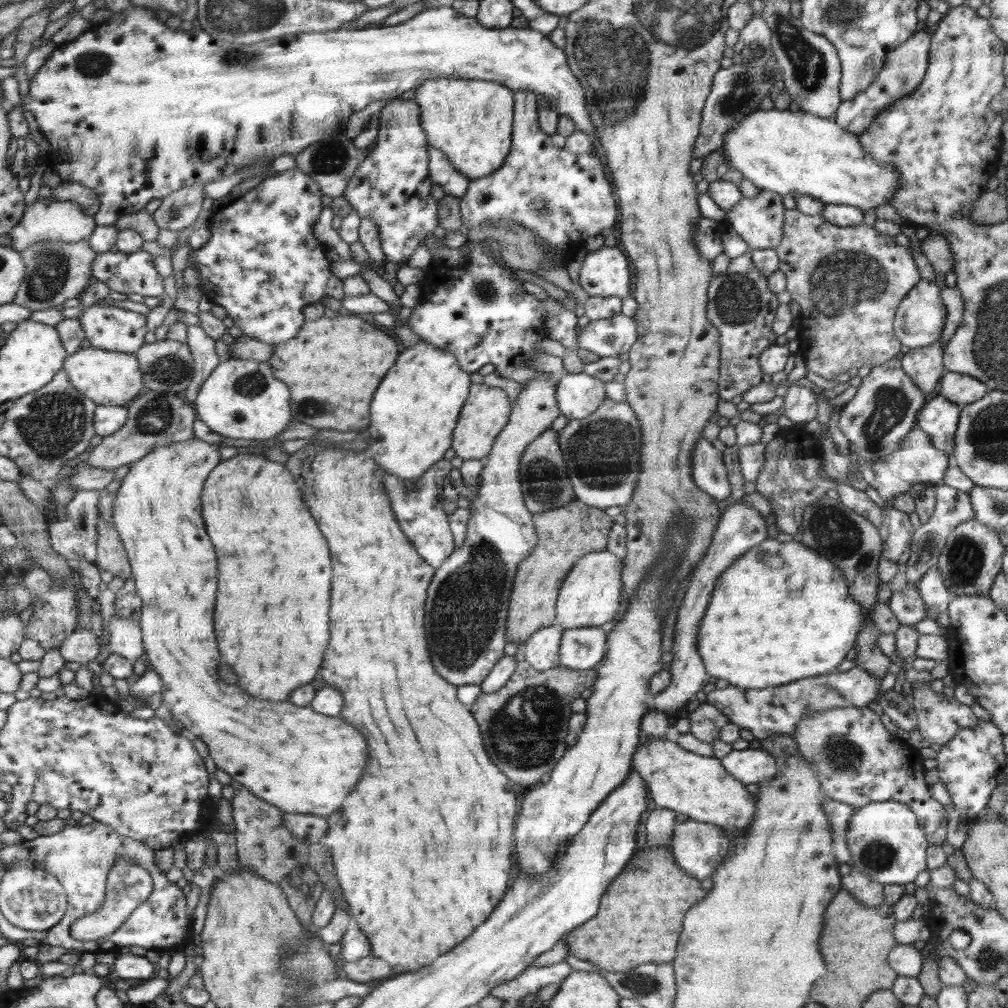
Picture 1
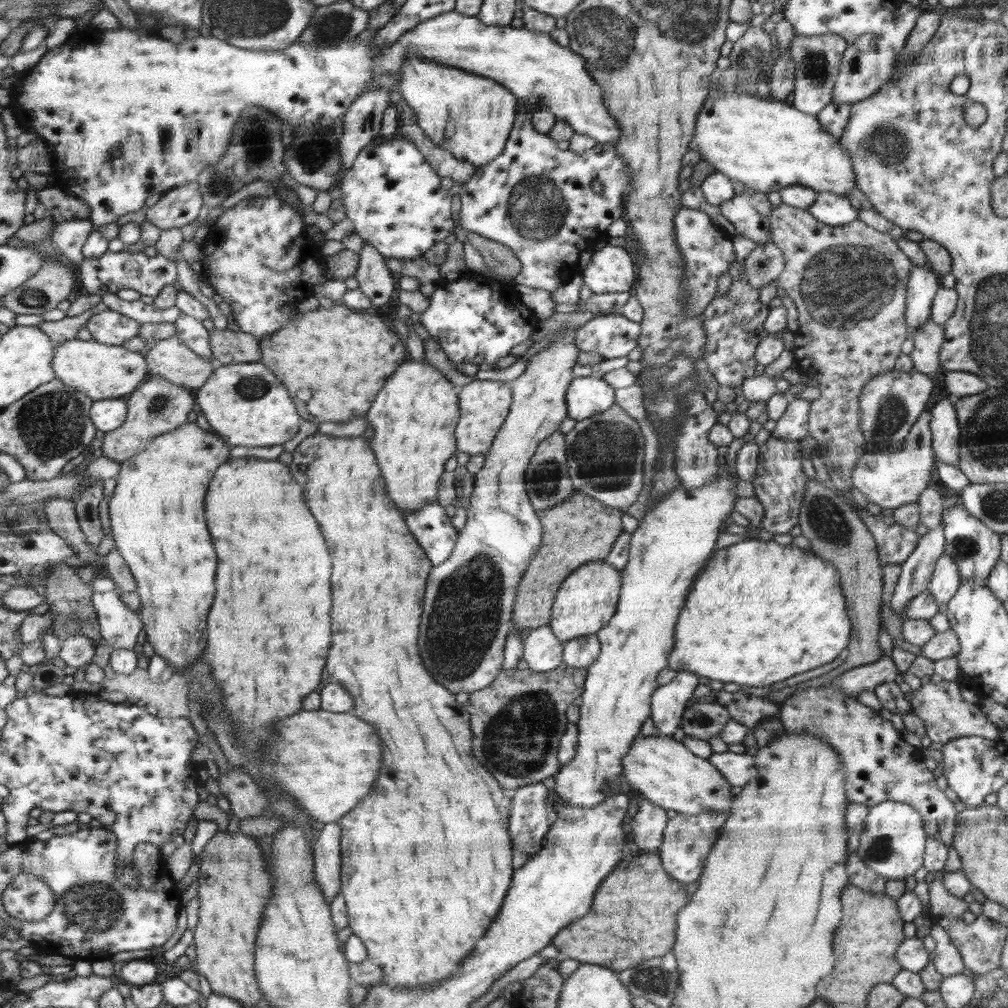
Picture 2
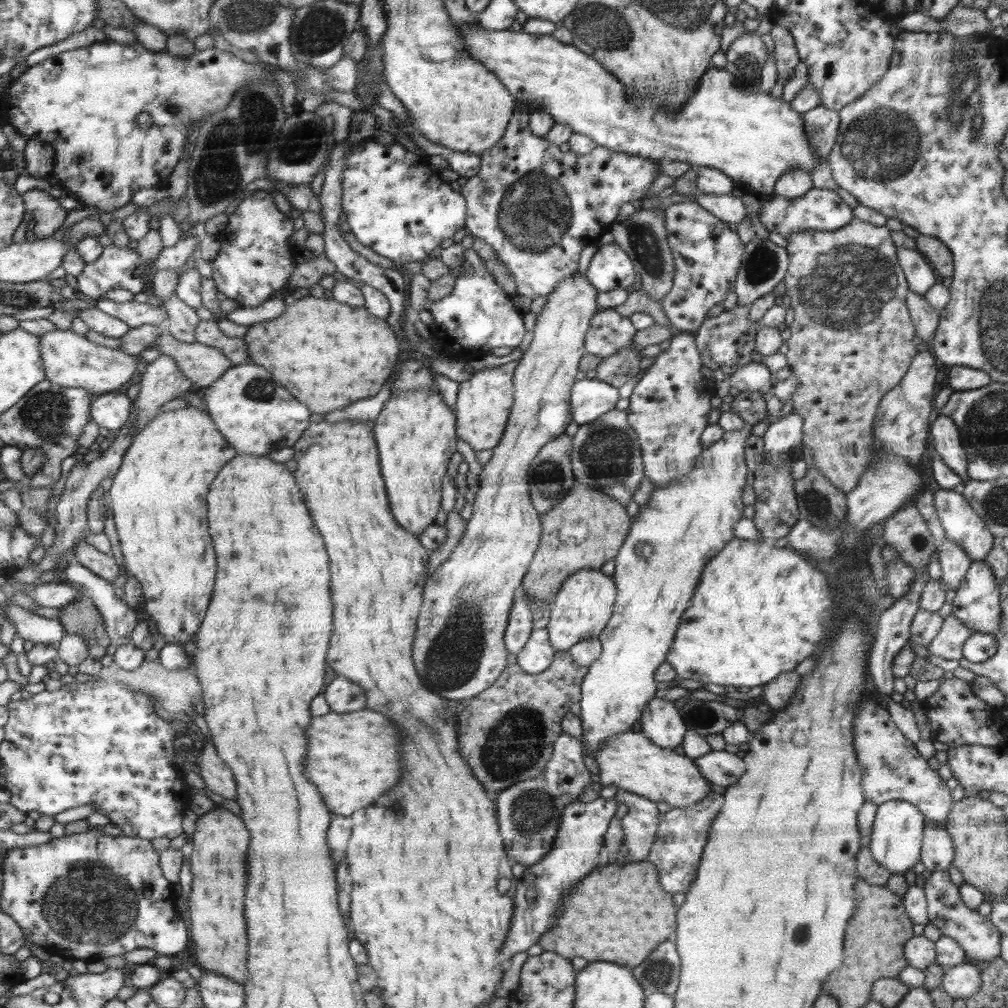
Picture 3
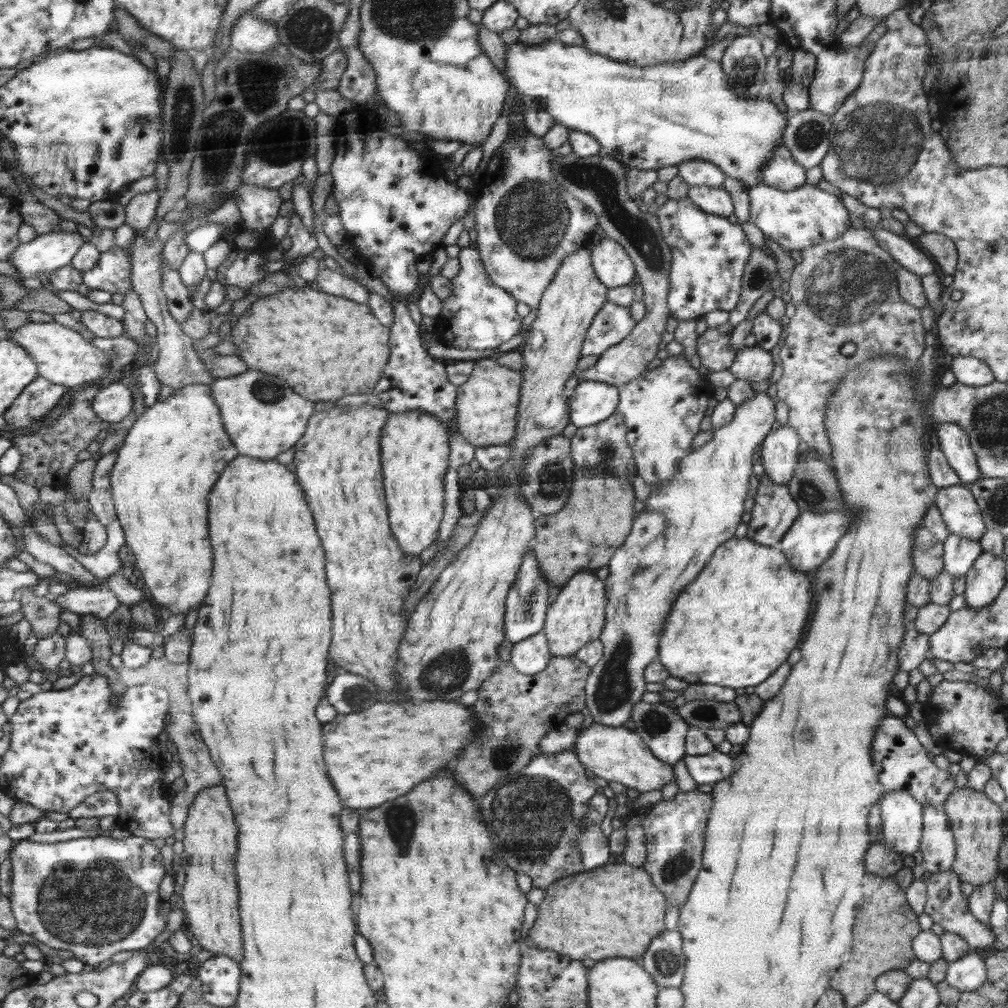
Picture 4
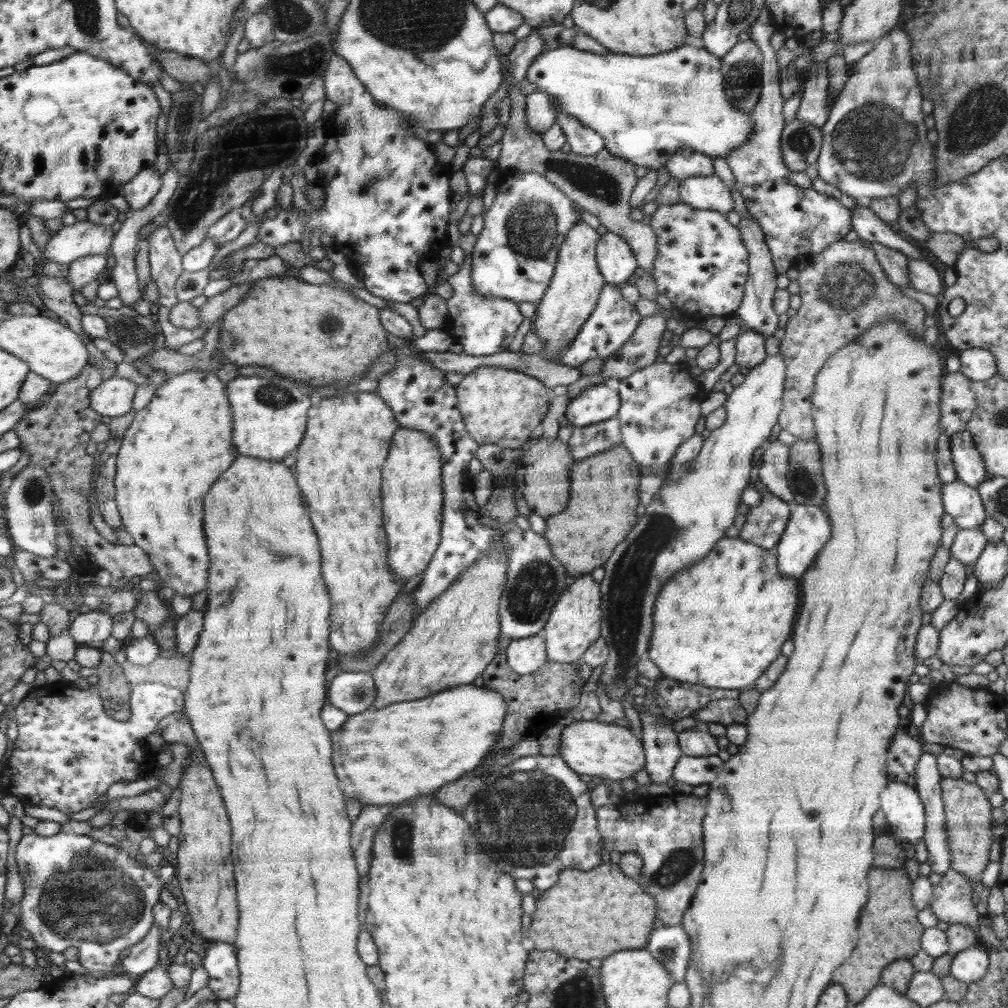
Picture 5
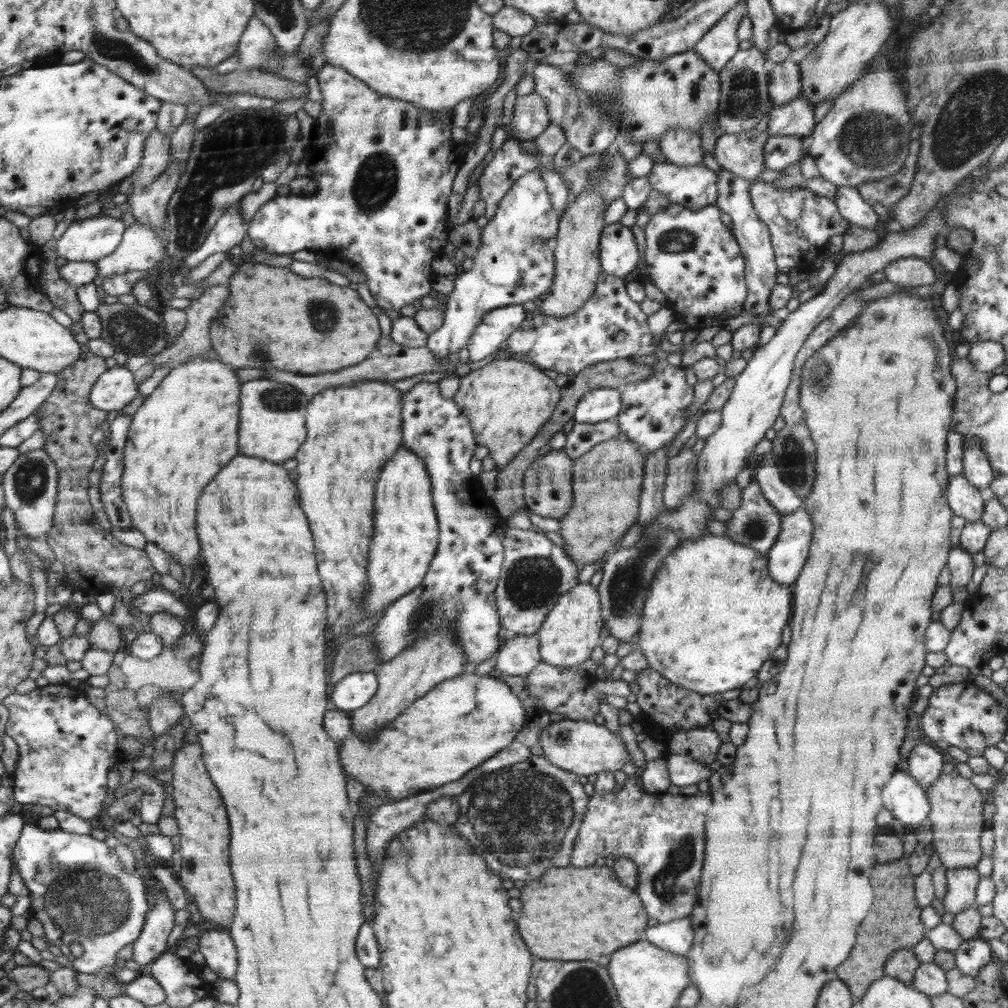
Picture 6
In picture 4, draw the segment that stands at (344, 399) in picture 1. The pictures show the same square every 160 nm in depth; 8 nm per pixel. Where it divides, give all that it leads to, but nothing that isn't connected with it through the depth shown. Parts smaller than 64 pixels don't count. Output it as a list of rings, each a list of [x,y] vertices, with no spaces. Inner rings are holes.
[[[294,286],[282,289],[278,293],[264,296],[264,299],[258,299],[250,305],[250,308],[238,316],[238,323],[232,326],[230,339],[236,345],[236,356],[240,357],[250,369],[264,371],[265,373],[276,375],[278,378],[284,378],[296,394],[304,394],[304,398],[312,398],[312,402],[330,402],[330,400],[340,400],[342,396],[348,394],[366,394],[374,386],[379,384],[387,363],[390,361],[390,328],[383,326],[374,316],[374,311],[367,303],[356,303],[354,300],[343,298],[339,295],[324,293],[323,291],[312,290],[309,286],[306,288],[296,288]]]

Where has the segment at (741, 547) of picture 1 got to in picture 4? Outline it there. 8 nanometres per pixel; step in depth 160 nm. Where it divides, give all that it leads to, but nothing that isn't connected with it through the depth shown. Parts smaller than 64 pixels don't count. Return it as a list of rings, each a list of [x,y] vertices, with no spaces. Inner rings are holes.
[[[637,702],[632,712],[632,722],[635,724],[636,734],[664,764],[673,766],[685,757],[685,739],[688,723],[681,719],[676,709],[671,709],[664,702],[646,703]]]

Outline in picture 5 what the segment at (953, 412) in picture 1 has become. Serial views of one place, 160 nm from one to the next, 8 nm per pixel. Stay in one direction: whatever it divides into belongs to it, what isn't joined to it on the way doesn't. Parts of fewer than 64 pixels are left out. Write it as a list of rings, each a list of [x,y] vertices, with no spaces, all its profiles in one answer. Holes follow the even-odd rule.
[[[963,430],[951,434],[950,448],[957,480],[965,482],[968,486],[977,487],[987,479],[985,462],[975,447],[972,433]]]

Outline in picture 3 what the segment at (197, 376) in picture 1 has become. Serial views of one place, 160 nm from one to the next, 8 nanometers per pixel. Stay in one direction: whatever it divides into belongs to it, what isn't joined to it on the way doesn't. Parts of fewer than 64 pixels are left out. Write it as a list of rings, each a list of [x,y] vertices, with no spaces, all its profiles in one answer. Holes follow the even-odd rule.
[[[176,292],[164,301],[164,307],[167,312],[166,331],[182,342],[194,342],[194,332],[199,324],[196,309],[182,303]]]

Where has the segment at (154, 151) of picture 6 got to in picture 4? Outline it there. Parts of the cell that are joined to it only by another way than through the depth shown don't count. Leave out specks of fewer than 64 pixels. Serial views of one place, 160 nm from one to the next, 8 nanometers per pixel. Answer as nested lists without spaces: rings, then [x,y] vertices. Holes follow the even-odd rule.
[[[156,187],[152,192],[133,196],[125,206],[125,223],[132,230],[146,230],[155,219],[159,199]]]

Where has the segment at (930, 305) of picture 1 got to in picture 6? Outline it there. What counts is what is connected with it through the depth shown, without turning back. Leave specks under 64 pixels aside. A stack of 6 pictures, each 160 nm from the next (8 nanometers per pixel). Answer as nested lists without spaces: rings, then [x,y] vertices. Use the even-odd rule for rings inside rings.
[[[838,186],[834,201],[840,214],[848,219],[848,222],[868,230],[875,231],[878,228],[878,215],[872,205],[860,196],[858,189],[850,186]]]

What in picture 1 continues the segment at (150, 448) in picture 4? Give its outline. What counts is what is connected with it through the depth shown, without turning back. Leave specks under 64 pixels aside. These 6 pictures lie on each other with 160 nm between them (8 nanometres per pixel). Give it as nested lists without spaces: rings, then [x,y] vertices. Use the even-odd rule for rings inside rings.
[[[194,437],[192,440],[161,446],[132,463],[117,490],[113,523],[126,551],[139,597],[143,599],[139,621],[143,647],[152,668],[163,682],[161,700],[168,704],[173,718],[187,732],[206,744],[216,768],[224,770],[252,794],[278,807],[283,813],[312,814],[327,818],[342,806],[342,800],[362,776],[368,760],[366,738],[356,728],[342,722],[340,716],[318,714],[310,706],[260,700],[246,694],[240,686],[226,684],[218,678],[220,652],[214,636],[218,570],[214,546],[202,520],[202,492],[208,475],[219,464],[218,444],[206,444]]]

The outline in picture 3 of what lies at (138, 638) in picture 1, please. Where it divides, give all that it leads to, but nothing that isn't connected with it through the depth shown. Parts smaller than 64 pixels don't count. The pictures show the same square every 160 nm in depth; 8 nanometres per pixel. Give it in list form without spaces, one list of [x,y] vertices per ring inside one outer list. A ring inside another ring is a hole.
[[[76,560],[68,563],[61,579],[85,588],[84,592],[101,612],[105,633],[111,640],[110,644],[119,647],[131,642],[131,634],[138,622],[136,611],[116,595],[116,590],[112,587],[111,582],[104,580]]]

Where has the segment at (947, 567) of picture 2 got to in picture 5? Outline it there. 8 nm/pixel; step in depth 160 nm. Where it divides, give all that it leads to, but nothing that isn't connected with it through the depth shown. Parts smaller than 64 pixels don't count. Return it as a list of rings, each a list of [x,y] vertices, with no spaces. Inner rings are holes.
[[[980,528],[959,529],[950,548],[950,556],[962,564],[975,564],[988,542]]]

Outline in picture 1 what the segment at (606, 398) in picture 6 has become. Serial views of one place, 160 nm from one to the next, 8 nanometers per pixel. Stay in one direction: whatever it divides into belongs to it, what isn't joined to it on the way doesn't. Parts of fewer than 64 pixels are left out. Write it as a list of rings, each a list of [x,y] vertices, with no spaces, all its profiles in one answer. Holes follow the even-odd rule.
[[[584,371],[564,375],[556,385],[560,414],[569,419],[585,419],[606,401],[604,381]]]

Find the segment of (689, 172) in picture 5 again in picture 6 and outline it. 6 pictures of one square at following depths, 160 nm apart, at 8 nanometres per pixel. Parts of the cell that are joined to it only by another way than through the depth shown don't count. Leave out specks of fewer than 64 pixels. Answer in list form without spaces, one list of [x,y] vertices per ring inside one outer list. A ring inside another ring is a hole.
[[[670,128],[669,132],[659,140],[659,146],[666,162],[678,166],[704,164],[701,135],[689,128]]]

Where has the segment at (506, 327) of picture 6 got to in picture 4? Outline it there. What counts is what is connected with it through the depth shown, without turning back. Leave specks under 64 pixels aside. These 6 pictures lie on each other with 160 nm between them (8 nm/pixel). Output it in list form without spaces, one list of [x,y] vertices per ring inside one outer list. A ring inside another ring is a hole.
[[[474,246],[460,249],[460,272],[451,280],[452,295],[442,302],[442,310],[437,318],[437,333],[440,342],[454,348],[490,350],[515,336],[523,318],[516,313],[517,301],[506,290],[492,286],[490,277],[482,268],[482,259]]]

